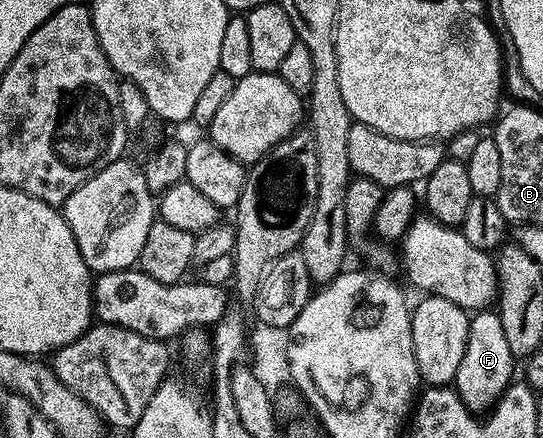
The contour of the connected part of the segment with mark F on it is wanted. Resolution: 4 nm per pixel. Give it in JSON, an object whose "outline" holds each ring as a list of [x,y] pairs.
{"outline":[[[496,309],[476,311],[469,319],[467,348],[463,351],[459,372],[455,372],[452,381],[465,407],[474,412],[485,412],[493,407],[514,379],[513,365],[515,359],[511,347],[507,345],[507,336],[503,333],[503,320],[497,315]]]}

